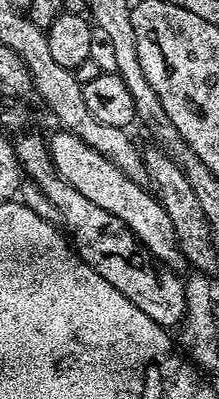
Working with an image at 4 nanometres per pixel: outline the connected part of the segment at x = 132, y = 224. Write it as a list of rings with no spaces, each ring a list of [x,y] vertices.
[[[58,130],[54,137],[49,137],[48,147],[54,169],[60,174],[60,178],[68,182],[68,186],[76,186],[76,190],[80,190],[84,198],[96,202],[96,206],[108,210],[108,214],[116,214],[116,218],[120,218],[120,222],[124,222],[124,226],[132,230],[139,245],[149,252],[159,265],[167,264],[178,272],[187,271],[186,259],[178,249],[178,239],[172,230],[172,218],[168,218],[164,206],[153,191],[132,182],[132,178],[116,170],[116,166],[112,166],[112,162],[104,158],[104,154],[92,150],[92,146],[76,138],[76,134]]]

